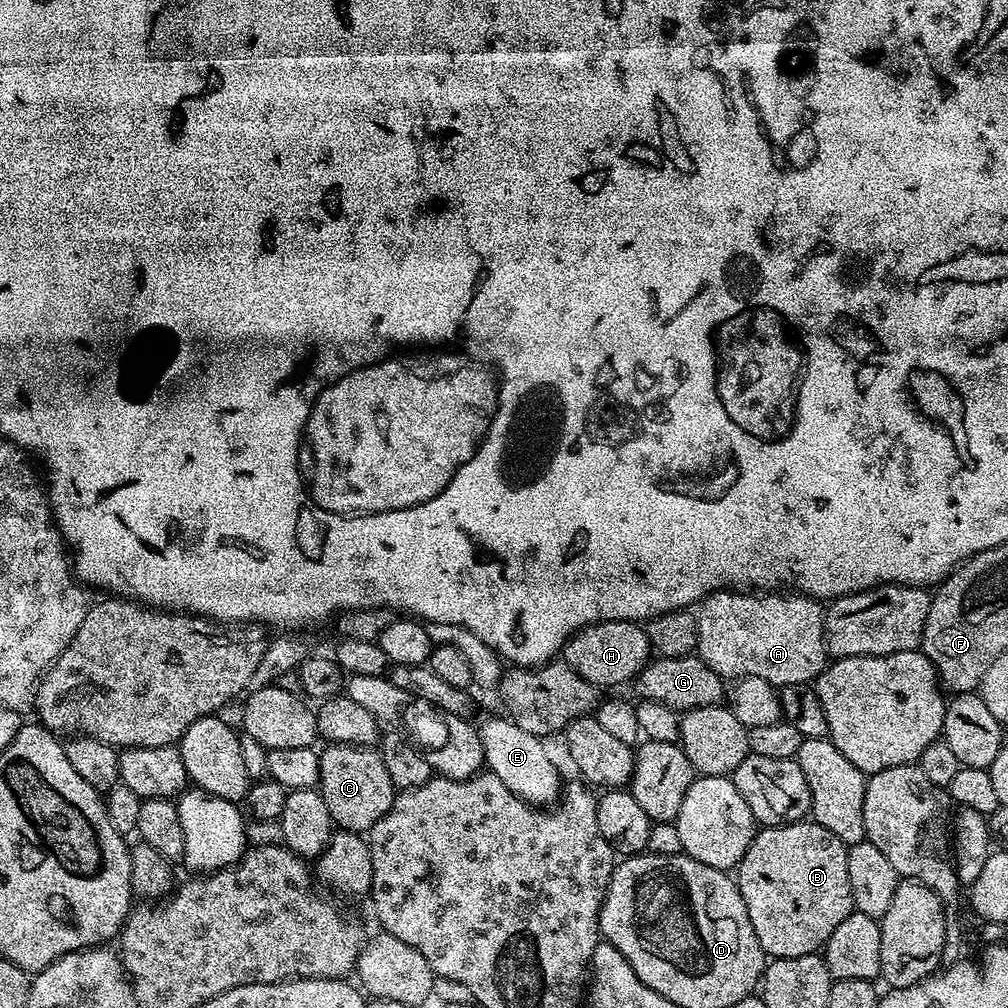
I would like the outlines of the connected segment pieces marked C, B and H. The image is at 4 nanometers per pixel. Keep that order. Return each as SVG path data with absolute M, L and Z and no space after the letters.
M332 742L328 749L320 752L320 782L318 790L326 802L326 810L330 810L330 818L337 829L346 832L367 834L374 822L382 818L396 801L398 789L386 770L386 762L382 762L379 751L375 747L351 742Z
M815 822L774 824L757 831L746 854L734 869L734 879L742 894L742 902L746 902L750 926L754 926L754 934L758 934L765 957L798 958L802 954L819 953L830 934L834 934L839 924L854 911L848 850L849 845Z
M599 620L597 624L588 624L579 628L577 632L567 640L562 649L563 663L572 668L586 682L595 684L597 689L616 688L619 684L635 681L636 676L653 659L652 643L648 637L645 625L635 620Z

